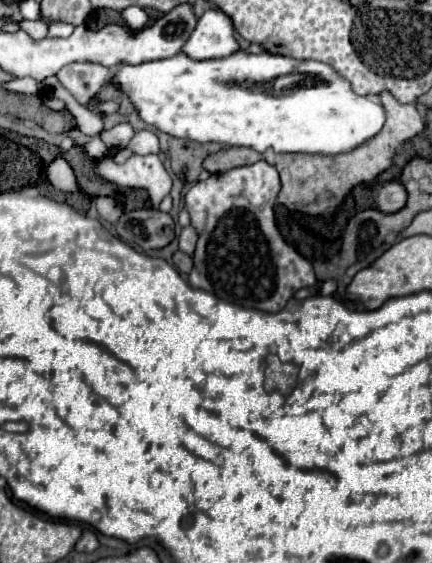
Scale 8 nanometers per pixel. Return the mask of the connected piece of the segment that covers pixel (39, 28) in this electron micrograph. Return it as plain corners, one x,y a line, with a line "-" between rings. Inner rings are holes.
21,20
17,22
21,30
25,30
31,38
45,38
47,36
47,26
43,22
31,22
31,20

